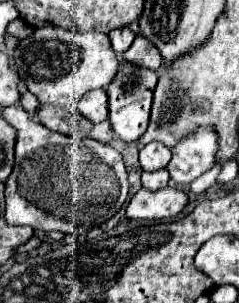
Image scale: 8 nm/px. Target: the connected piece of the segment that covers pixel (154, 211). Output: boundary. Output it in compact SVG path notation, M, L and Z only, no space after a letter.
M141 188L127 206L127 218L135 220L163 220L183 212L189 196L179 188L161 188L149 192Z

